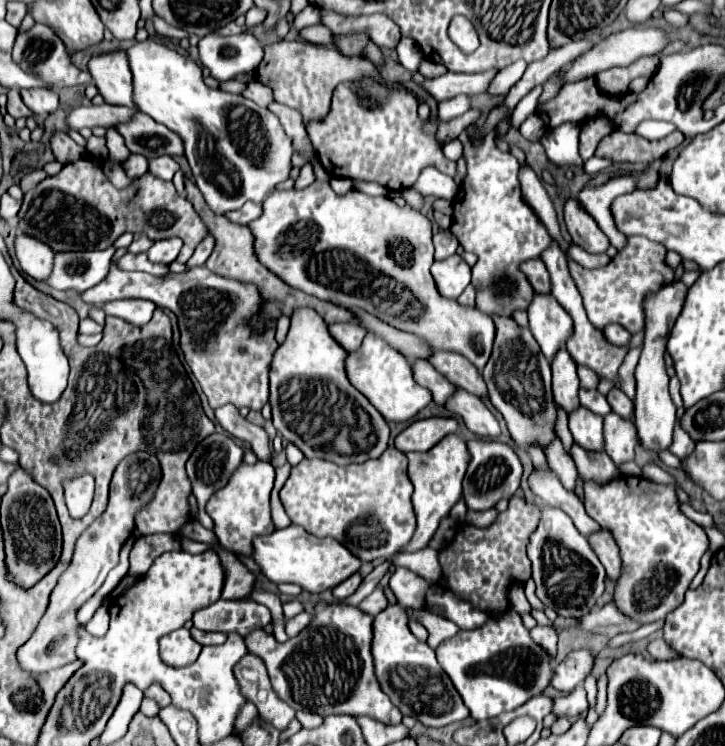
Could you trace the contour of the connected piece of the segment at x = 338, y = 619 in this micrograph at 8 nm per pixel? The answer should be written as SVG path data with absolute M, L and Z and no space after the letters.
M318 604L316 614L308 628L304 628L296 638L290 638L286 644L276 642L276 638L264 630L254 630L246 636L246 646L250 654L260 656L266 662L268 676L276 694L288 702L294 710L308 710L320 716L328 714L354 714L354 716L368 716L382 724L400 724L402 712L390 702L390 698L382 692L376 672L374 672L374 658L372 658L372 622L374 616L356 610L354 606L346 604Z

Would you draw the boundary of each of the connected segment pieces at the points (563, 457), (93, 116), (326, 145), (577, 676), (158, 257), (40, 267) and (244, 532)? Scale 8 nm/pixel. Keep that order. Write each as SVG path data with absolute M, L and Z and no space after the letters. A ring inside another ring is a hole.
M554 440L554 444L550 444L544 454L546 454L546 458L548 458L550 468L556 472L556 476L558 476L560 482L564 484L564 488L570 490L570 492L574 492L576 480L578 480L578 470L576 470L574 460L572 460L572 458L566 454L566 450L562 448L562 442L560 442L560 440Z
M102 104L102 106L78 106L74 108L68 118L66 124L72 130L82 130L82 128L96 128L96 126L104 126L108 128L110 124L118 124L128 120L132 114L136 114L136 110L126 108L126 106L110 106L110 104Z
M364 76L360 80L348 80L348 82L338 84L338 88L334 90L332 110L330 110L328 118L324 122L312 122L308 132L310 132L312 146L318 154L318 160L332 176L364 180L364 182L378 182L378 184L386 186L388 190L400 192L400 190L412 188L416 184L424 166L434 164L438 170L442 170L450 176L454 176L454 172L456 172L456 162L452 162L444 156L442 142L438 140L436 132L424 134L426 122L428 122L428 118L422 120L418 116L418 100L412 92L408 92L404 88L390 88L386 84L376 82L370 76ZM362 90L368 92L370 100L374 100L372 108L362 106Z
M576 650L570 652L564 662L560 662L554 670L554 678L552 678L552 686L558 692L570 692L574 690L578 684L584 682L584 678L588 676L588 672L592 670L592 656L588 650Z
M166 238L166 240L158 240L152 244L152 248L148 250L148 258L152 262L162 262L162 264L172 264L178 258L178 252L182 250L182 240L180 238Z
M20 234L20 236L16 236L16 256L20 260L22 270L28 276L32 276L34 280L42 280L42 282L48 280L54 252L50 248L46 248L46 244L42 244L40 240L36 240L32 236Z
M258 460L256 464L240 464L232 474L230 482L218 490L206 504L206 512L214 520L216 536L220 544L230 552L252 554L252 538L274 532L274 522L270 520L270 492L274 486L274 468L270 462Z

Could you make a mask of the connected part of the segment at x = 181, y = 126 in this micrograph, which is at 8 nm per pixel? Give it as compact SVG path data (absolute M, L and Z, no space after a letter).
M152 40L134 44L128 48L126 56L134 74L134 102L142 112L168 126L182 138L194 182L200 188L206 204L216 214L224 214L226 208L244 206L246 202L262 204L268 192L276 188L276 184L290 178L294 156L292 138L284 132L278 116L274 116L268 108L260 108L252 100L246 100L238 94L208 88L202 80L202 68L194 60Z

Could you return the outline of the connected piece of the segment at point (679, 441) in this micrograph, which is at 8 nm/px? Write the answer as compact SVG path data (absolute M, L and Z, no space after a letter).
M680 424L674 428L674 442L672 442L672 448L670 448L670 452L674 454L674 456L678 456L680 460L686 460L692 452L694 452L694 448L696 448L696 444L690 440L690 436L686 434L686 432L682 432L682 428L680 428Z

